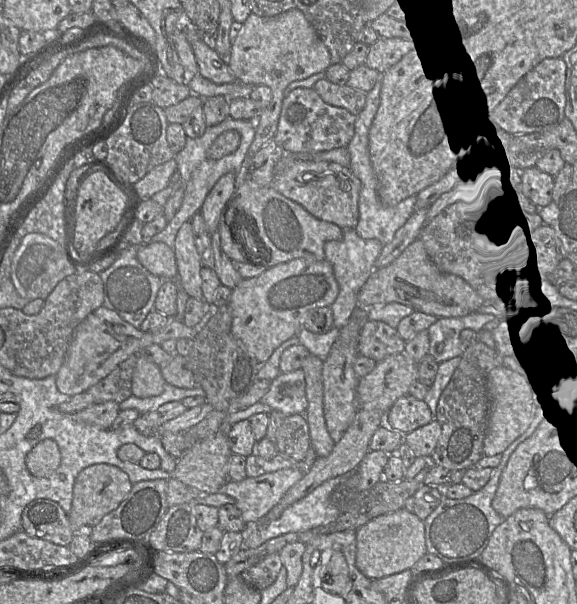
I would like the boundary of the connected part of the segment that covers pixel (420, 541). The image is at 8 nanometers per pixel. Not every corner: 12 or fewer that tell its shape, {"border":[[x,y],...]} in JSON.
{"border":[[403,508],[356,530],[370,579],[413,569],[427,553],[424,520]]}

